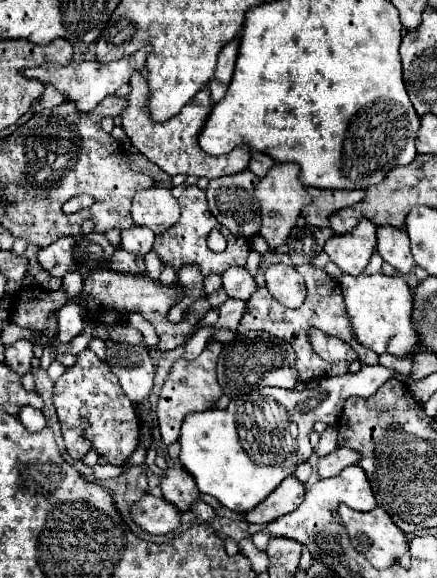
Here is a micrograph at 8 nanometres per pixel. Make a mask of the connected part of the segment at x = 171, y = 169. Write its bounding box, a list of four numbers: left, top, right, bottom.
[122,89,250,179]

